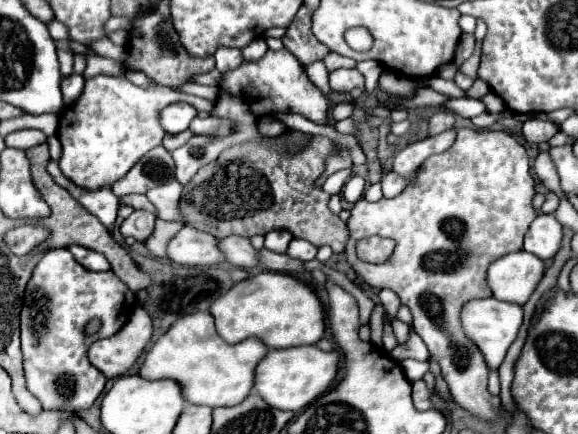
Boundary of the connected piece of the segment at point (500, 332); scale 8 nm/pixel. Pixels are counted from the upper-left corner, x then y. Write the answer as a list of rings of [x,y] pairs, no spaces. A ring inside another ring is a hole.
[[[479,298],[479,300],[469,300],[463,306],[461,312],[461,324],[463,324],[463,332],[469,340],[475,342],[475,346],[479,348],[479,352],[483,352],[483,358],[489,366],[489,370],[499,370],[507,348],[513,344],[513,340],[517,338],[519,326],[523,322],[523,308],[519,304],[513,302],[501,302],[497,298]]]

